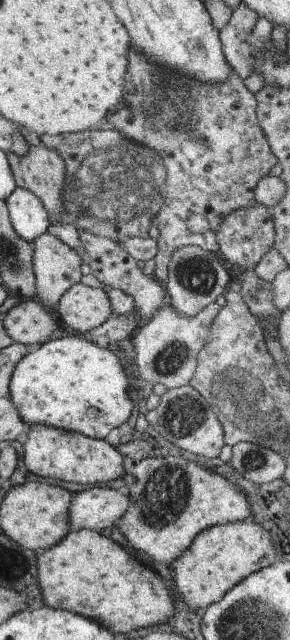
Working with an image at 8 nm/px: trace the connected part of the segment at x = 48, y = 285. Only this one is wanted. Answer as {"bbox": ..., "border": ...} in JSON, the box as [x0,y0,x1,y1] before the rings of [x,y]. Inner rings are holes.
{"bbox":[33,231,82,310],"border":[[[48,231],[36,236],[33,243],[35,244],[34,272],[36,276],[36,296],[34,299],[40,304],[44,304],[44,308],[53,310],[62,295],[72,288],[72,285],[80,283],[82,277],[82,272],[80,272],[81,258],[74,249]]]}

